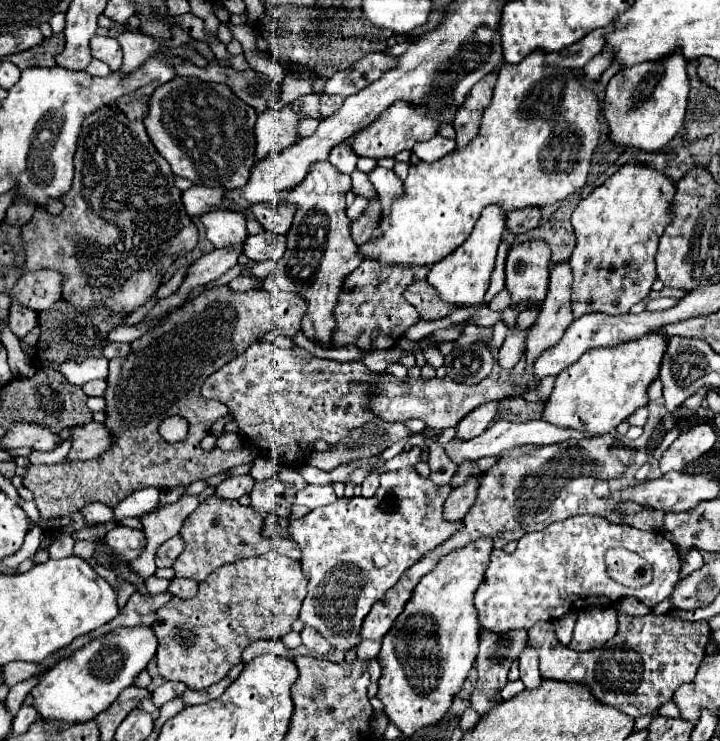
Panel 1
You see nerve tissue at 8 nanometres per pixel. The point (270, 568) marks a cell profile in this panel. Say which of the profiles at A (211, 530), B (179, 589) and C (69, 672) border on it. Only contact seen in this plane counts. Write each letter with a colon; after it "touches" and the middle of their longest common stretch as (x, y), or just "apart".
A: touches (235, 562)
B: touches (191, 596)
C: touches (157, 640)

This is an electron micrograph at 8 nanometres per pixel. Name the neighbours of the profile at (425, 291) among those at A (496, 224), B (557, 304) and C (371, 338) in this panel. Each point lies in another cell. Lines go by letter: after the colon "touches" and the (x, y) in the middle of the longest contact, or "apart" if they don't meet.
A: touches (439, 296)
B: apart
C: touches (408, 301)

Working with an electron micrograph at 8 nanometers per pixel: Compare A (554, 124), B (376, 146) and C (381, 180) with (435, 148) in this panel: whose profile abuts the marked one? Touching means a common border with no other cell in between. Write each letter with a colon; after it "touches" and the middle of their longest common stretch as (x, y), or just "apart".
A: touches (439, 158)
B: touches (423, 140)
C: apart

